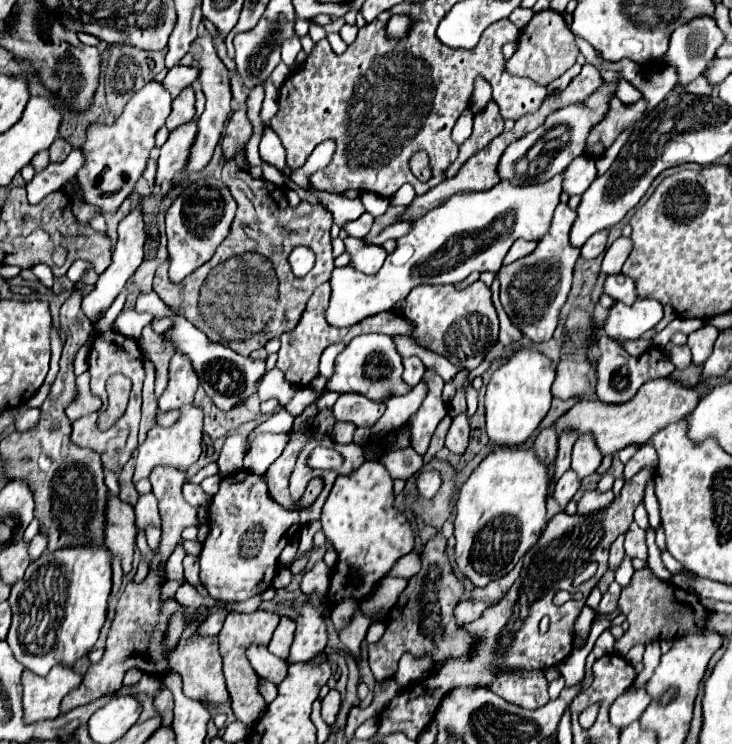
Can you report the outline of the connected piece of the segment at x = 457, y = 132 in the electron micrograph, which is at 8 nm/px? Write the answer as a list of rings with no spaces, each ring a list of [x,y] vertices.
[[[470,108],[458,118],[454,130],[452,130],[452,140],[456,140],[456,144],[462,144],[466,138],[470,138],[472,134],[472,112]]]

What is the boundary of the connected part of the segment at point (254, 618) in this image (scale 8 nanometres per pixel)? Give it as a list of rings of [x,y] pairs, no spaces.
[[[256,610],[256,612],[250,612],[250,614],[232,612],[232,614],[226,616],[224,628],[218,634],[220,654],[224,658],[224,678],[226,678],[228,694],[230,694],[230,700],[232,700],[232,712],[248,728],[252,728],[258,722],[258,718],[264,714],[266,702],[264,702],[264,698],[258,692],[258,674],[248,664],[248,658],[246,658],[244,652],[246,652],[246,648],[250,644],[264,644],[264,646],[268,646],[274,630],[278,626],[278,622],[280,622],[280,616],[276,612],[266,612],[266,610]]]

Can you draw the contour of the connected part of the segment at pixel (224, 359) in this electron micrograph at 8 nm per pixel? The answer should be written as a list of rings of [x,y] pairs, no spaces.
[[[148,292],[148,294],[140,294],[136,300],[136,312],[150,312],[156,318],[172,318],[176,320],[176,328],[166,334],[166,340],[180,350],[182,354],[186,354],[192,360],[192,366],[200,378],[202,388],[206,390],[206,394],[212,398],[212,402],[220,408],[220,410],[232,410],[234,406],[246,404],[248,398],[252,398],[256,394],[256,382],[266,374],[266,362],[264,360],[252,360],[246,356],[236,354],[232,348],[222,346],[218,342],[212,342],[204,332],[200,332],[192,322],[188,322],[186,318],[174,314],[172,310],[168,310],[168,306],[158,298],[156,292]]]

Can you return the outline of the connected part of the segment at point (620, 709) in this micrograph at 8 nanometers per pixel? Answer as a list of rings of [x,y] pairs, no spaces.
[[[634,684],[612,704],[610,722],[618,728],[626,728],[630,722],[642,716],[648,704],[650,704],[650,696],[646,692],[646,684]]]

